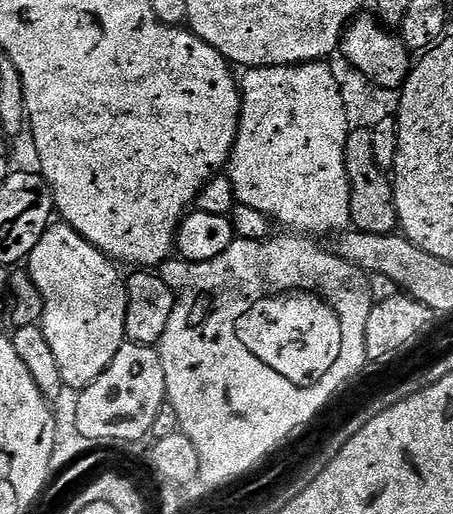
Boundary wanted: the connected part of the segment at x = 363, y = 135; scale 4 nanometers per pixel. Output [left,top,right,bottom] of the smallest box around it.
[346,128,400,234]

